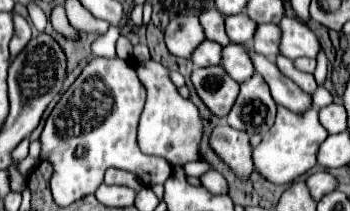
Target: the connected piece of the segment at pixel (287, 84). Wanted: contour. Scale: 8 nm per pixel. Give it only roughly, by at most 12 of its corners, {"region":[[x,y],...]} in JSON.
{"region":[[247,50],[277,104],[291,112],[311,108],[311,96],[285,78],[273,60]]}

